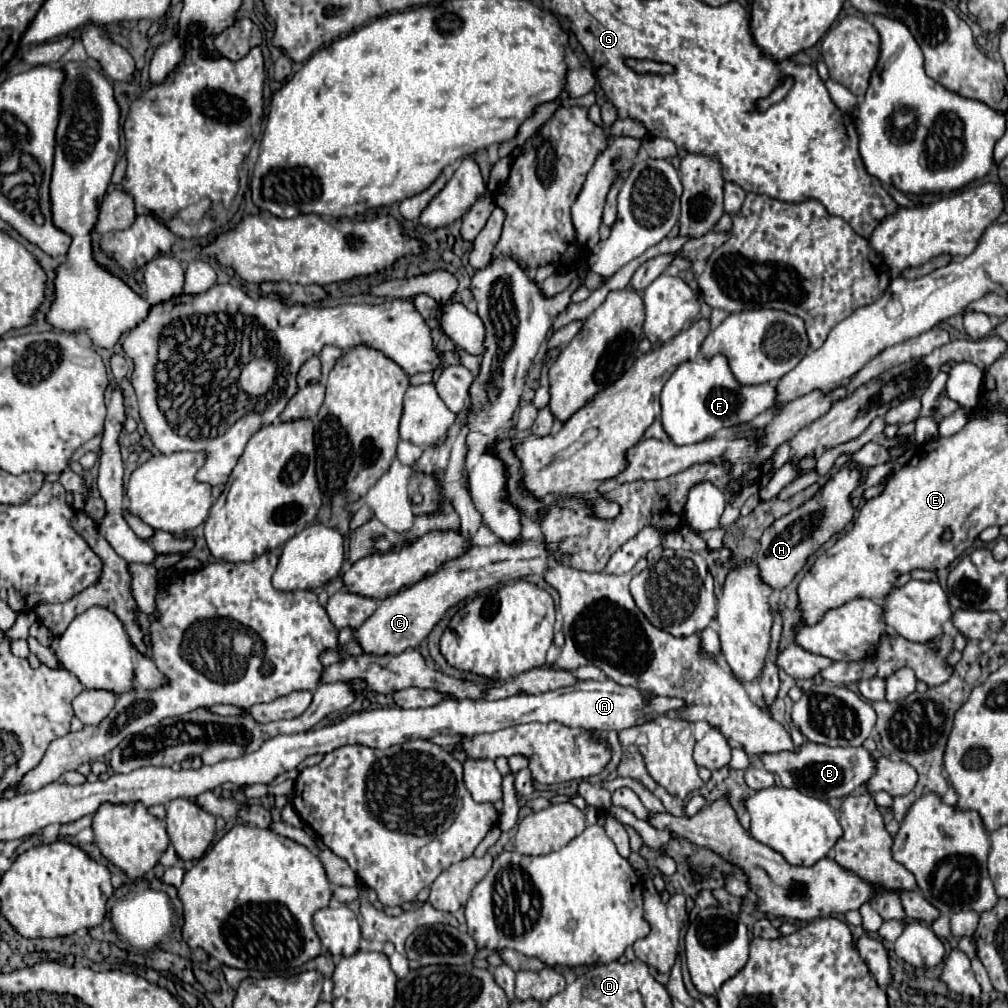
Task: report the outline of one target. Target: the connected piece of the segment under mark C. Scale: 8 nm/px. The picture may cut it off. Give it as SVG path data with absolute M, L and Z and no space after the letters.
M523 540L521 544L505 544L497 542L495 546L473 546L467 554L461 558L449 560L443 568L439 568L433 576L423 578L421 582L413 584L411 588L405 588L397 592L395 596L389 596L381 602L381 606L373 612L371 618L367 618L359 628L355 628L353 638L363 648L365 654L401 654L407 648L419 646L423 638L433 630L433 626L445 616L445 612L487 590L497 584L505 584L507 580L517 580L529 574L543 574L549 568L549 562L553 556L543 548L543 540L537 544L531 540Z

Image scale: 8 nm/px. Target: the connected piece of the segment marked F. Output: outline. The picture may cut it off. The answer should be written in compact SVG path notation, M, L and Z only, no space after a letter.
M723 354L703 362L683 362L667 380L661 392L661 422L671 442L685 446L703 442L719 428L753 420L757 414L771 410L775 404L775 382L759 386L743 386L735 380Z

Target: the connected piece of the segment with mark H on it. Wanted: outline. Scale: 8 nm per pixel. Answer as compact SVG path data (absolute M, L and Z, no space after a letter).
M843 466L835 476L827 480L827 484L821 488L821 492L815 494L811 500L807 500L803 506L795 508L787 516L775 520L761 536L759 550L753 554L753 562L759 568L759 578L771 586L773 590L785 588L793 576L803 568L805 560L821 546L825 544L835 532L841 532L851 520L853 520L853 506L849 502L849 494L859 484L859 472L853 466Z

